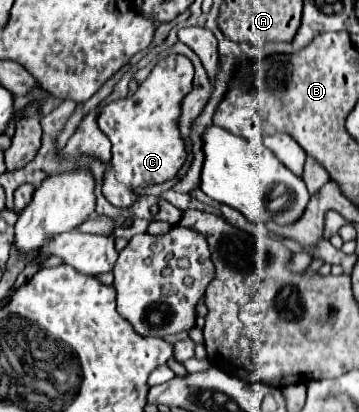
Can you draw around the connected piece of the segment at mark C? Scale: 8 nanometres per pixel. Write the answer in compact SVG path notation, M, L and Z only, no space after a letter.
M168 55L156 63L132 97L108 103L98 115L100 131L112 141L112 159L102 179L102 195L114 207L128 209L138 199L136 189L170 181L186 161L186 145L178 119L182 99L192 91L194 65L184 55Z

